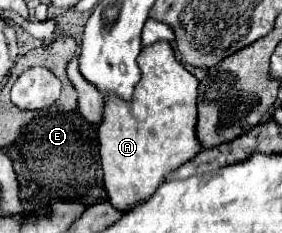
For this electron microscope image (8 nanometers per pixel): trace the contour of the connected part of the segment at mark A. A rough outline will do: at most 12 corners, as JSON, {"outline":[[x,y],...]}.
{"outline":[[143,47],[133,101],[97,131],[109,203],[129,211],[201,151],[199,81]]}

